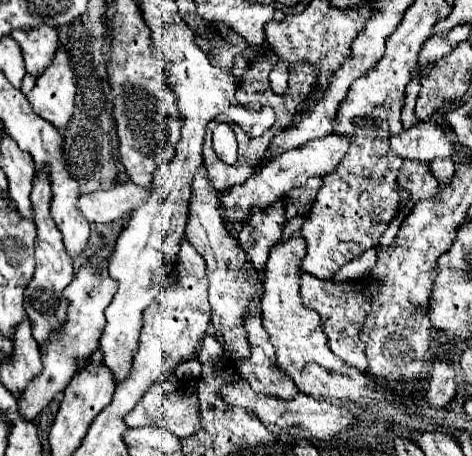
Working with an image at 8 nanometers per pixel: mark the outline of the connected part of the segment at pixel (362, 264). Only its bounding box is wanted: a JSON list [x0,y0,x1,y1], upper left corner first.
[333,249,377,283]

